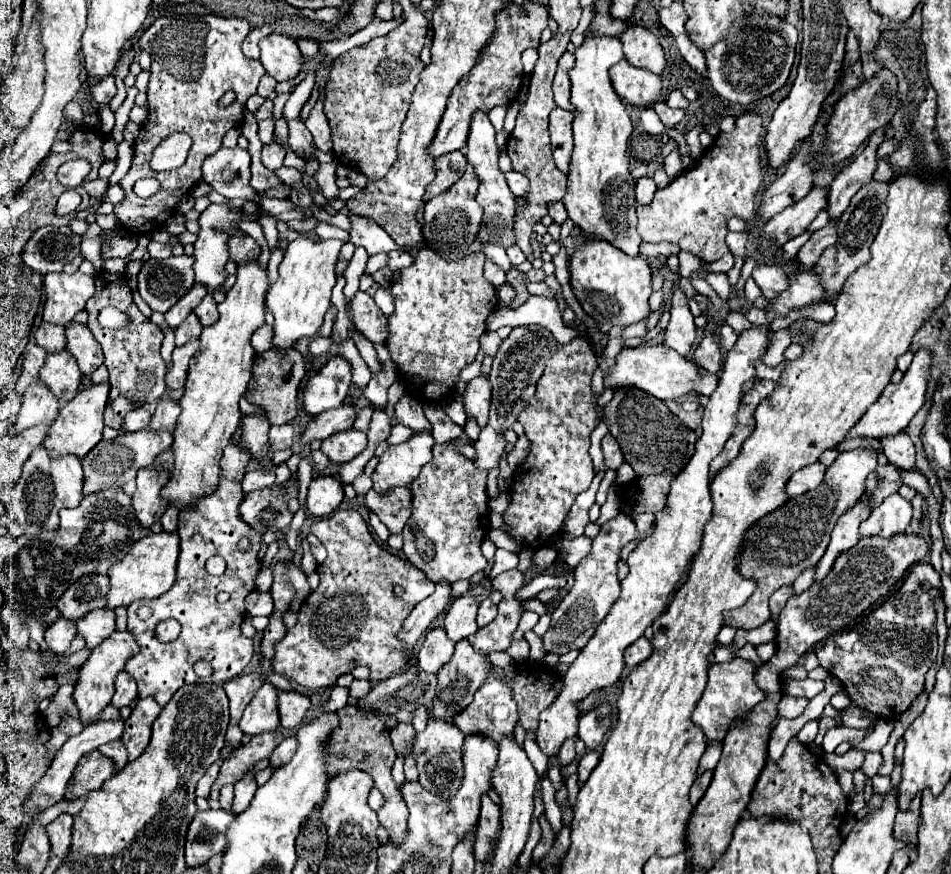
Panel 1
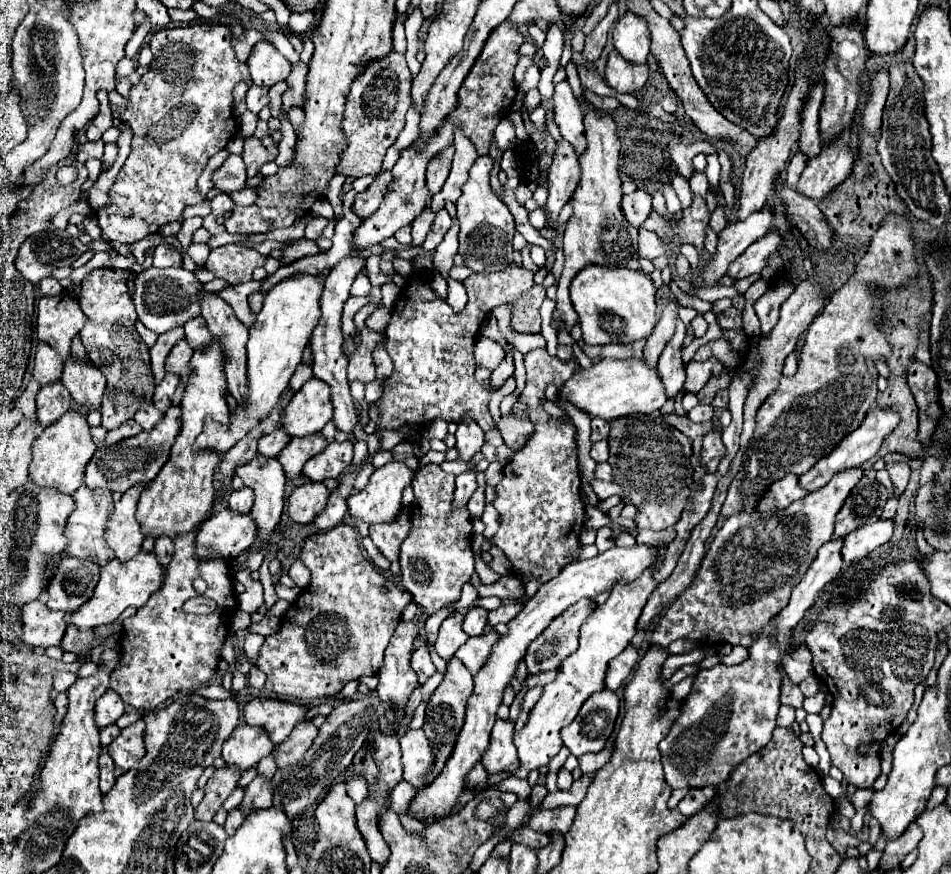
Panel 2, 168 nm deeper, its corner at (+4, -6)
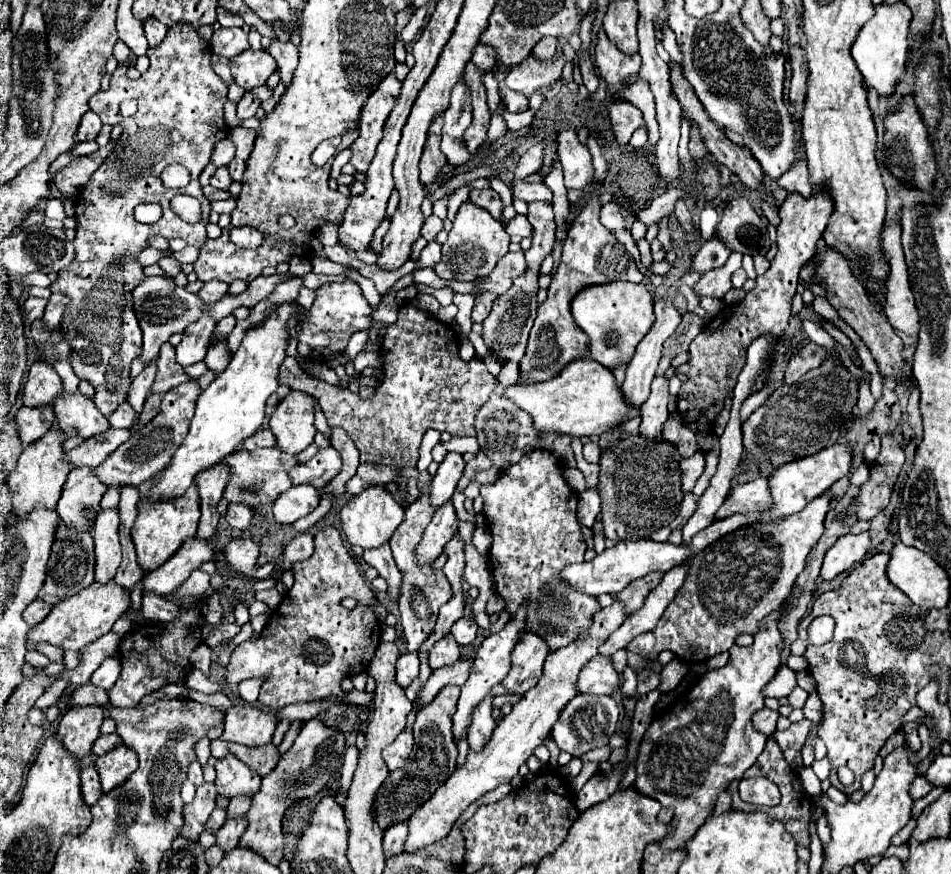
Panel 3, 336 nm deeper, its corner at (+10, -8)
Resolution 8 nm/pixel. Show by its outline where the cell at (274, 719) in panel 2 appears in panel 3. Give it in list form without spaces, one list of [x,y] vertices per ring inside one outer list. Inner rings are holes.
[[[239,704],[231,706],[229,714],[225,716],[225,730],[221,734],[221,740],[255,748],[269,744],[275,728],[277,720],[271,712],[257,710],[249,704]]]

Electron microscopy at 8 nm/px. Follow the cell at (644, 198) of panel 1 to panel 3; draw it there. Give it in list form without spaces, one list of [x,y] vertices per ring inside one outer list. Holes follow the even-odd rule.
[[[607,202],[607,204],[601,206],[601,224],[609,230],[625,228],[625,216],[619,214],[619,204],[617,202]]]

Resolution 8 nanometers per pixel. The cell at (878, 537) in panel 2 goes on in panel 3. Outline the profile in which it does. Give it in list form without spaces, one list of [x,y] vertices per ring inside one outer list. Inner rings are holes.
[[[861,532],[861,534],[855,534],[855,536],[853,534],[841,536],[835,542],[835,546],[825,552],[819,578],[821,580],[833,580],[841,572],[853,568],[857,562],[861,562],[865,558],[869,544],[871,544],[869,532]]]

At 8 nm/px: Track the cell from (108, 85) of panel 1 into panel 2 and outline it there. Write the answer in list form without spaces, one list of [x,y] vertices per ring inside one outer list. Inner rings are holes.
[[[101,90],[99,96],[99,102],[101,102],[101,110],[99,114],[91,120],[89,128],[87,128],[87,138],[89,140],[101,140],[101,134],[111,128],[111,108],[109,108],[109,100],[107,100],[107,92]]]

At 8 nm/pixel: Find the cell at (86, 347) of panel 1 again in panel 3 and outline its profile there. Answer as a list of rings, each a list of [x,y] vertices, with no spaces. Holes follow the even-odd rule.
[[[63,392],[53,404],[53,412],[59,430],[69,438],[79,436],[83,440],[89,440],[109,430],[107,418],[95,408],[93,400],[85,398],[79,392],[77,394]]]

